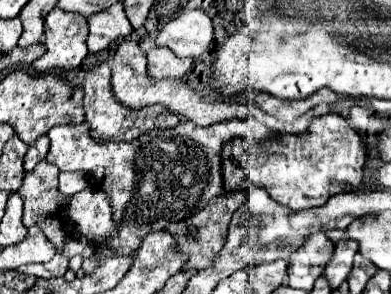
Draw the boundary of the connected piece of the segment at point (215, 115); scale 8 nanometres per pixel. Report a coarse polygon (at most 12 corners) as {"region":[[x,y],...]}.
{"region":[[134,41],[110,59],[112,93],[130,109],[164,105],[194,125],[244,119],[256,109],[206,101],[188,83],[156,83]]}

